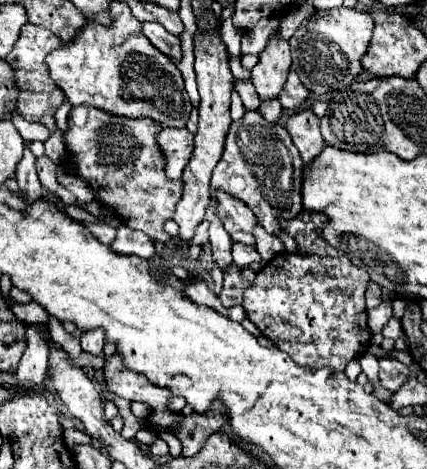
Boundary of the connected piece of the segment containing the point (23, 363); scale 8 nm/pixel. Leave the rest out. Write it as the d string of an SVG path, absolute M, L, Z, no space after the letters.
M28 325L26 335L28 335L28 347L18 363L16 387L26 391L36 391L36 387L40 387L40 383L46 377L50 347L38 325Z

